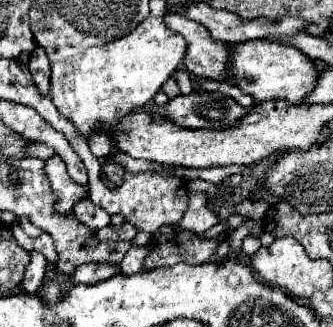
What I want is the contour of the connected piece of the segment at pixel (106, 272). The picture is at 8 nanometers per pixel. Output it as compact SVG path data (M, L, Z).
M87 263L87 265L79 265L79 269L75 269L73 275L69 275L69 283L71 285L81 285L81 283L99 283L105 281L113 275L117 275L119 269L115 265L95 265L95 263Z

